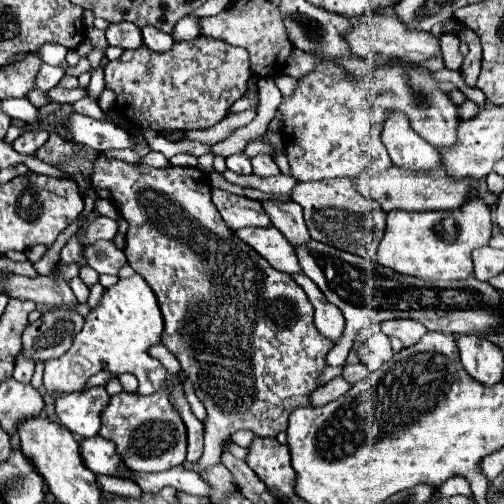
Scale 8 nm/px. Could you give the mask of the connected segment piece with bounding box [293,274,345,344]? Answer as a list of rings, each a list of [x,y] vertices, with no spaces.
[[[299,274],[299,276],[293,276],[295,282],[307,292],[313,308],[315,308],[315,326],[317,330],[329,338],[333,344],[337,344],[343,336],[343,330],[345,330],[345,318],[343,314],[331,306],[327,302],[327,298],[323,296],[323,292],[317,288],[317,284],[313,284],[305,274]]]

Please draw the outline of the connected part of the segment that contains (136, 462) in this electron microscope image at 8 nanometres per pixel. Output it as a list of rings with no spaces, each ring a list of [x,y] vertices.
[[[163,386],[151,396],[135,392],[121,392],[111,396],[111,404],[103,412],[103,428],[99,432],[105,440],[111,440],[123,456],[123,462],[137,472],[163,472],[181,466],[187,458],[187,428],[171,404],[171,388]]]

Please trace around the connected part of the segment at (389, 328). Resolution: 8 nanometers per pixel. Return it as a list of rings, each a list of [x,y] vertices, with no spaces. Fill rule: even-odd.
[[[387,320],[381,324],[381,330],[389,338],[399,338],[405,348],[417,344],[427,332],[427,328],[417,320]]]

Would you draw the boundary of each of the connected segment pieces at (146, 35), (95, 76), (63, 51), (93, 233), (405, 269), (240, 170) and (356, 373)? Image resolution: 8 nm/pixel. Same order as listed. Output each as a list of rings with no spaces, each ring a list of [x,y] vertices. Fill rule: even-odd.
[[[143,28],[143,42],[147,48],[155,50],[155,52],[167,52],[173,46],[173,38],[171,34],[161,32],[159,28]]]
[[[98,68],[97,70],[91,72],[91,80],[87,87],[90,97],[93,100],[97,100],[104,88],[104,73],[103,70]]]
[[[47,43],[43,48],[39,48],[35,52],[41,54],[41,58],[45,60],[45,63],[56,67],[65,61],[68,49],[59,44]]]
[[[99,216],[95,222],[91,222],[91,224],[85,228],[85,232],[83,232],[83,244],[89,244],[89,242],[101,240],[101,238],[113,240],[113,236],[117,234],[117,228],[119,228],[117,220]]]
[[[479,198],[467,200],[453,212],[405,212],[391,210],[379,244],[379,264],[421,280],[465,280],[473,276],[471,252],[489,244],[491,212]]]
[[[233,154],[225,162],[227,162],[227,168],[237,172],[237,174],[245,174],[245,176],[251,174],[251,162],[249,162],[249,158],[245,154]]]
[[[360,362],[353,365],[346,365],[345,370],[343,368],[342,376],[344,378],[356,378],[356,383],[358,381],[363,380],[363,378],[367,378],[367,374],[369,374],[368,369],[361,364]]]

